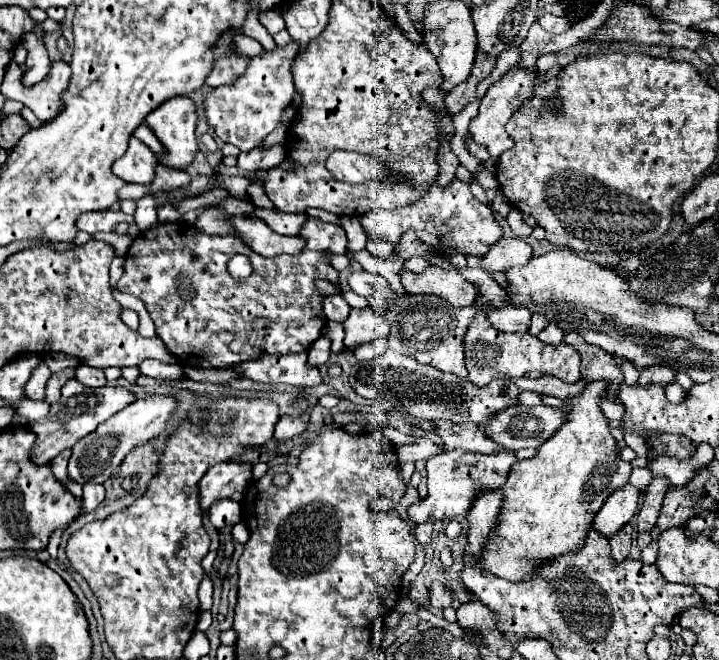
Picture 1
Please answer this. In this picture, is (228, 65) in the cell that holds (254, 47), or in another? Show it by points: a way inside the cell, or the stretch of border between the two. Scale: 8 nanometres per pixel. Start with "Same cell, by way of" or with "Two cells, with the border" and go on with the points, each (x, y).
Two cells, with the border (234, 54), (237, 56), (249, 57), (251, 59)

